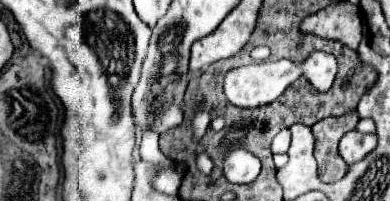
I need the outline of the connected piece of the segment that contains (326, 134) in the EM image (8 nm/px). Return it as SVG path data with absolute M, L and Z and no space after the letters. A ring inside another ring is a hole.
M349 112L339 118L323 118L311 126L315 136L315 160L321 182L337 182L345 176L347 166L337 154L337 144L343 134L357 126L357 112Z

